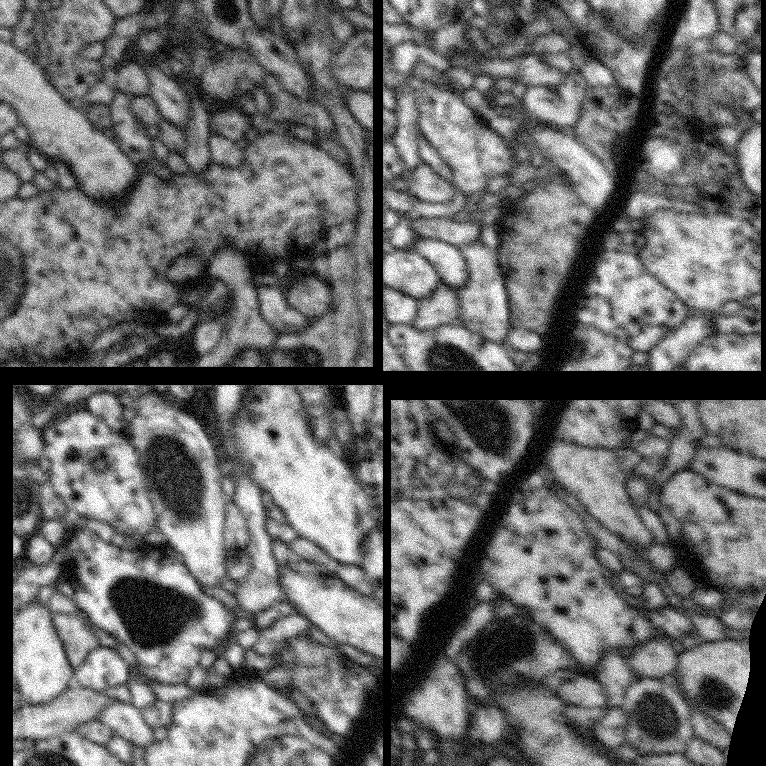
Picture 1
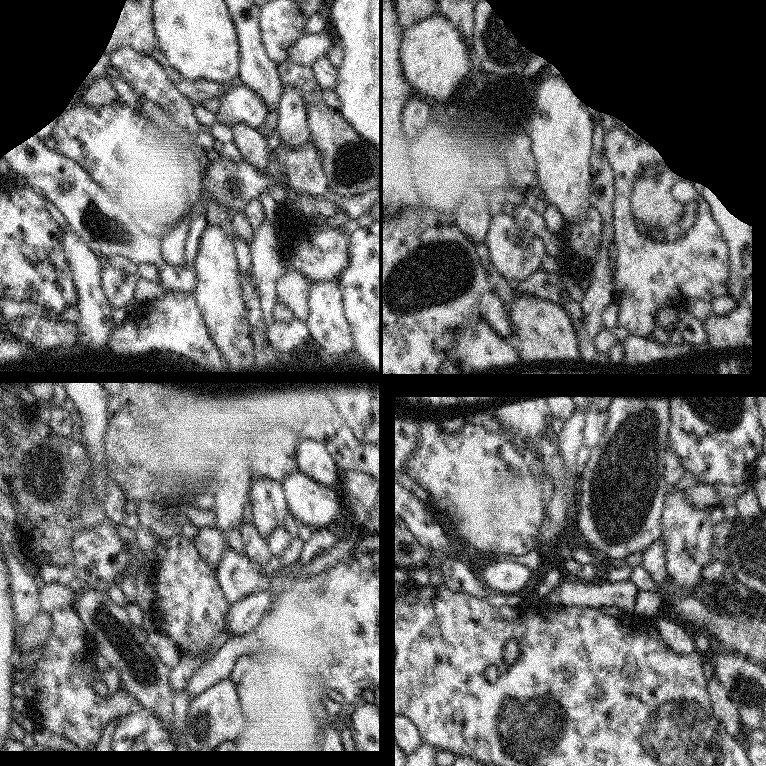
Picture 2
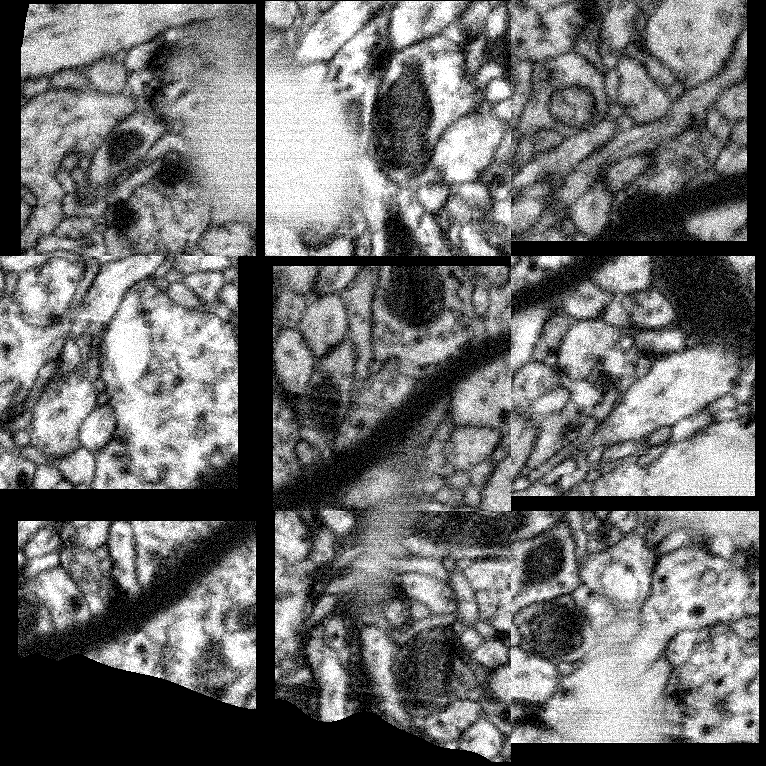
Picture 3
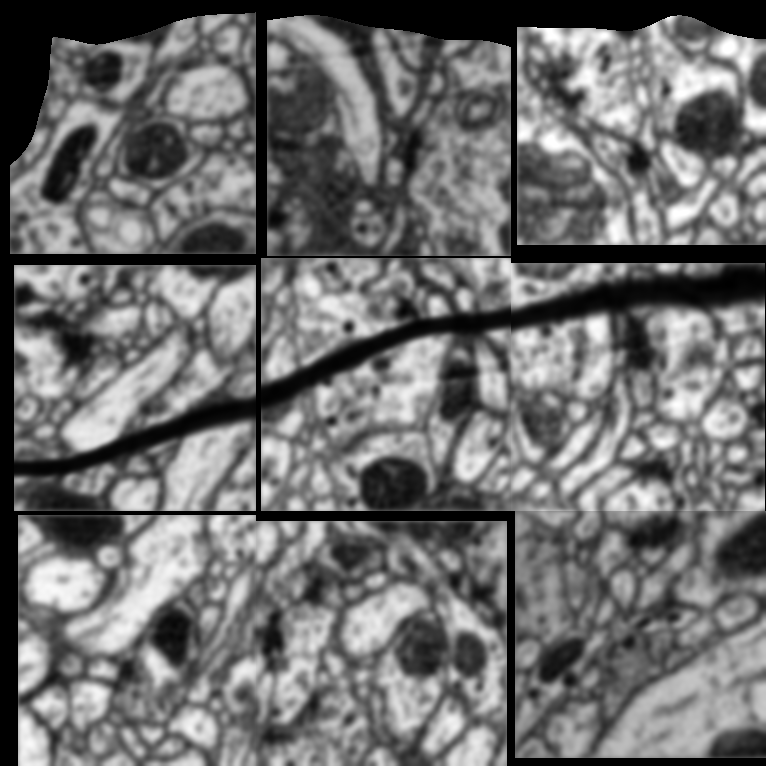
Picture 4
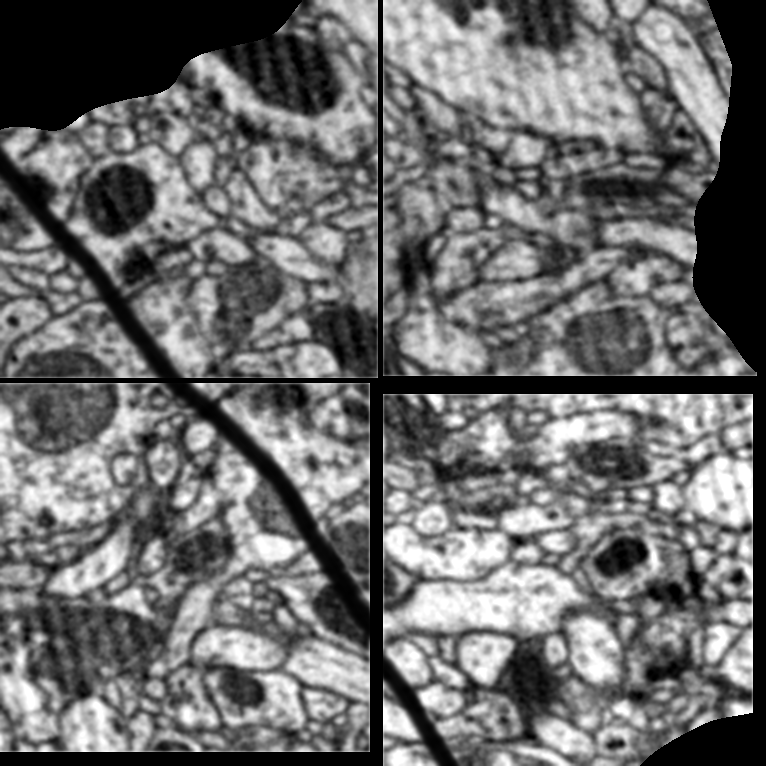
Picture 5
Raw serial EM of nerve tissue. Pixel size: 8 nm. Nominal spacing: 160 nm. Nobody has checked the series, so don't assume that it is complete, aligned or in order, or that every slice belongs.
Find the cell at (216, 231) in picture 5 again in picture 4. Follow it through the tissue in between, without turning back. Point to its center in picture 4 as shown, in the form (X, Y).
(583, 436)

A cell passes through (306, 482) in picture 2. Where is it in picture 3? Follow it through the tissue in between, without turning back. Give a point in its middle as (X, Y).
(292, 359)

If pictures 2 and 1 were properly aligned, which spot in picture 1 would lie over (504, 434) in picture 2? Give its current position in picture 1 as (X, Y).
(312, 466)

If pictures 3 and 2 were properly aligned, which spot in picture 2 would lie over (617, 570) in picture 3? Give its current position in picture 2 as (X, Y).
(714, 338)

